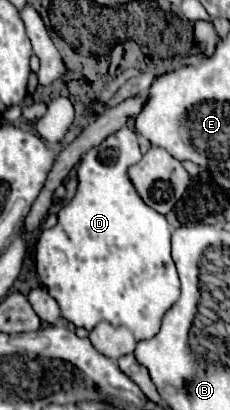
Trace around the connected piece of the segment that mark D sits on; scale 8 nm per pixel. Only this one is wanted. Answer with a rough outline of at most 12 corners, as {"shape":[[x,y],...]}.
{"shape":[[138,132],[78,164],[36,274],[76,328],[160,330],[172,228],[128,180]]}

